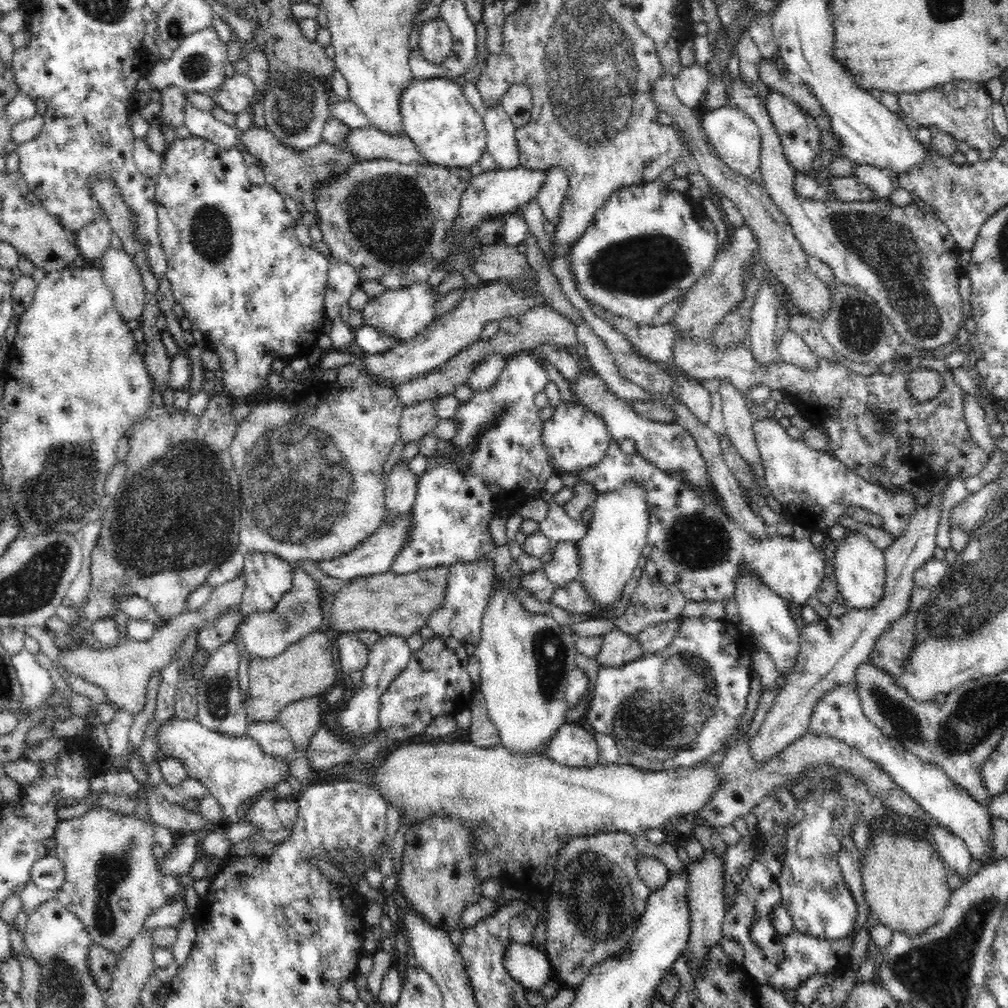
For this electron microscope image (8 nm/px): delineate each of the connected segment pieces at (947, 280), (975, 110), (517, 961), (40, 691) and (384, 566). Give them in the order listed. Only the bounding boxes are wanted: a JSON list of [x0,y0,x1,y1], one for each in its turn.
[[722,66,965,350],[896,79,1004,159],[503,939,558,991],[12,648,51,712],[316,512,412,582]]

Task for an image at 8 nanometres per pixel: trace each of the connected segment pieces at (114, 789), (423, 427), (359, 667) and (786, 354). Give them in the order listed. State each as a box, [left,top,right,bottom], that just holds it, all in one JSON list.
[[89,770,140,798],[399,397,440,444],[337,631,369,673],[775,328,820,371]]

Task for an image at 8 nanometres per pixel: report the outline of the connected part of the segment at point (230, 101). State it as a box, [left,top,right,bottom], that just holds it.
[211,73,258,114]

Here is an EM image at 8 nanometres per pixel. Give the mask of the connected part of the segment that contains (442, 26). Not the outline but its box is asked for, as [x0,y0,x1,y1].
[419,18,453,65]

